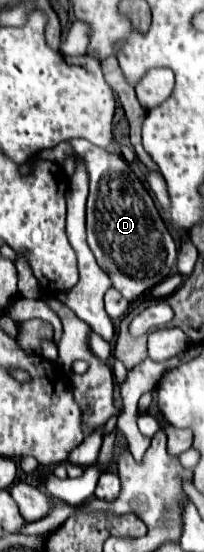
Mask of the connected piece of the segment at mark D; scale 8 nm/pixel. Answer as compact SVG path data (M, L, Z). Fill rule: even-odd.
M71 139L70 143L73 153L62 164L65 174L72 175L75 157L81 156L85 157L91 179L87 199L87 243L113 287L131 301L173 275L177 245L157 213L151 195L121 155L95 147L85 139Z

